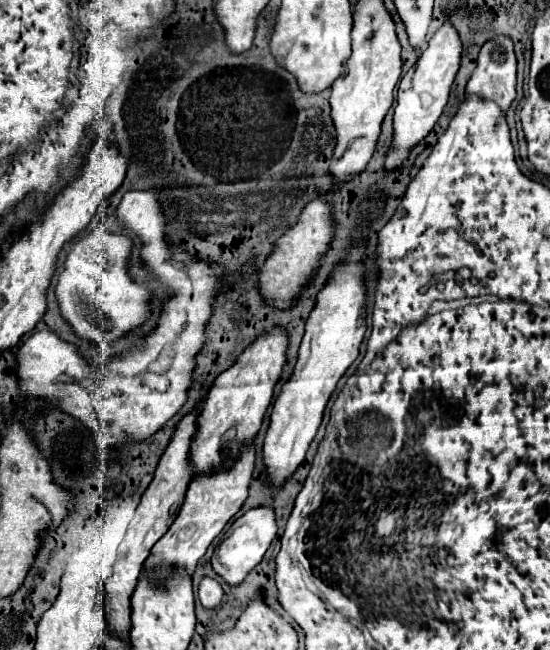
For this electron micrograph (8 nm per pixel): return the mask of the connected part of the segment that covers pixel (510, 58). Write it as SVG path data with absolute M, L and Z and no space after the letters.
M494 35L482 45L466 91L498 103L504 111L510 107L516 99L516 57L508 35Z

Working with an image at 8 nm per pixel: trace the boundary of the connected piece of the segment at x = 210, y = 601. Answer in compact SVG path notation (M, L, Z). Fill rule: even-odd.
M204 577L200 583L200 603L206 609L214 609L221 605L221 596L223 596L223 589L219 582L210 577Z

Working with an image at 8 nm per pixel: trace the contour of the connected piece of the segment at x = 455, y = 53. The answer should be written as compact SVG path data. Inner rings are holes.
M444 23L428 41L426 51L420 55L418 63L414 65L410 85L398 85L398 99L396 99L398 105L394 111L394 137L386 153L386 163L384 163L386 171L400 169L402 163L408 159L410 151L434 129L438 117L444 111L444 105L448 103L450 87L460 67L460 55L462 55L462 43L458 39L458 33L450 23Z

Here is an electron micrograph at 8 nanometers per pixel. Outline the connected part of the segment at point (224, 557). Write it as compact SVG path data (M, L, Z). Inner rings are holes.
M256 507L250 509L248 513L244 513L240 519L236 519L228 531L226 531L226 539L218 545L216 549L216 561L212 561L214 571L230 585L236 587L240 585L248 573L262 561L264 553L268 551L270 543L278 537L278 525L274 519L274 509L270 507Z

